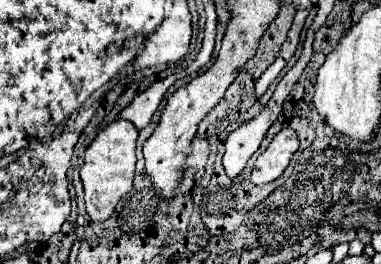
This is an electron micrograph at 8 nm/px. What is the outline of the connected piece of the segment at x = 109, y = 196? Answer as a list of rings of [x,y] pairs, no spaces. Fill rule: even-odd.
[[[117,119],[109,123],[99,135],[93,139],[93,143],[85,151],[85,165],[81,167],[81,181],[85,187],[85,207],[87,215],[93,221],[107,221],[111,213],[115,211],[117,203],[125,193],[133,187],[133,175],[135,175],[135,141],[137,141],[137,129]]]

